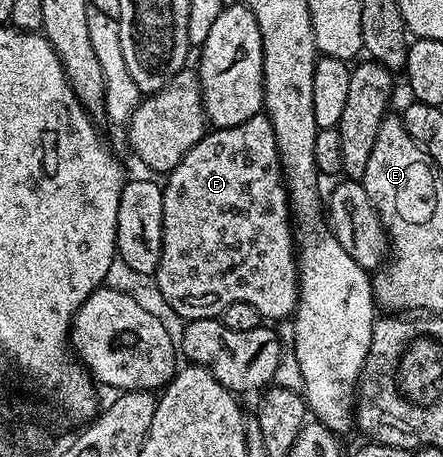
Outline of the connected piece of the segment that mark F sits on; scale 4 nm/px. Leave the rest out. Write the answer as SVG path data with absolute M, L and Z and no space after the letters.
M264 112L256 113L247 123L227 127L214 128L206 132L204 137L183 155L180 163L167 174L163 181L163 247L159 267L155 274L157 289L161 297L178 313L189 321L204 317L220 318L221 313L231 303L251 303L255 311L259 311L262 319L269 317L273 321L292 318L297 307L297 249L295 248L295 225L289 211L289 195L285 192L285 174L281 171L281 156L275 143L275 131L271 127L271 119Z

